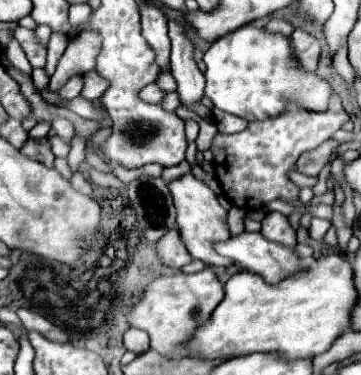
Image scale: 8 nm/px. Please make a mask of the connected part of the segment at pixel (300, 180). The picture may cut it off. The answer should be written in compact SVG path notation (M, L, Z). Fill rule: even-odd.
M295 170L290 171L289 177L300 188L304 186L312 188L317 182L317 177L309 177Z

